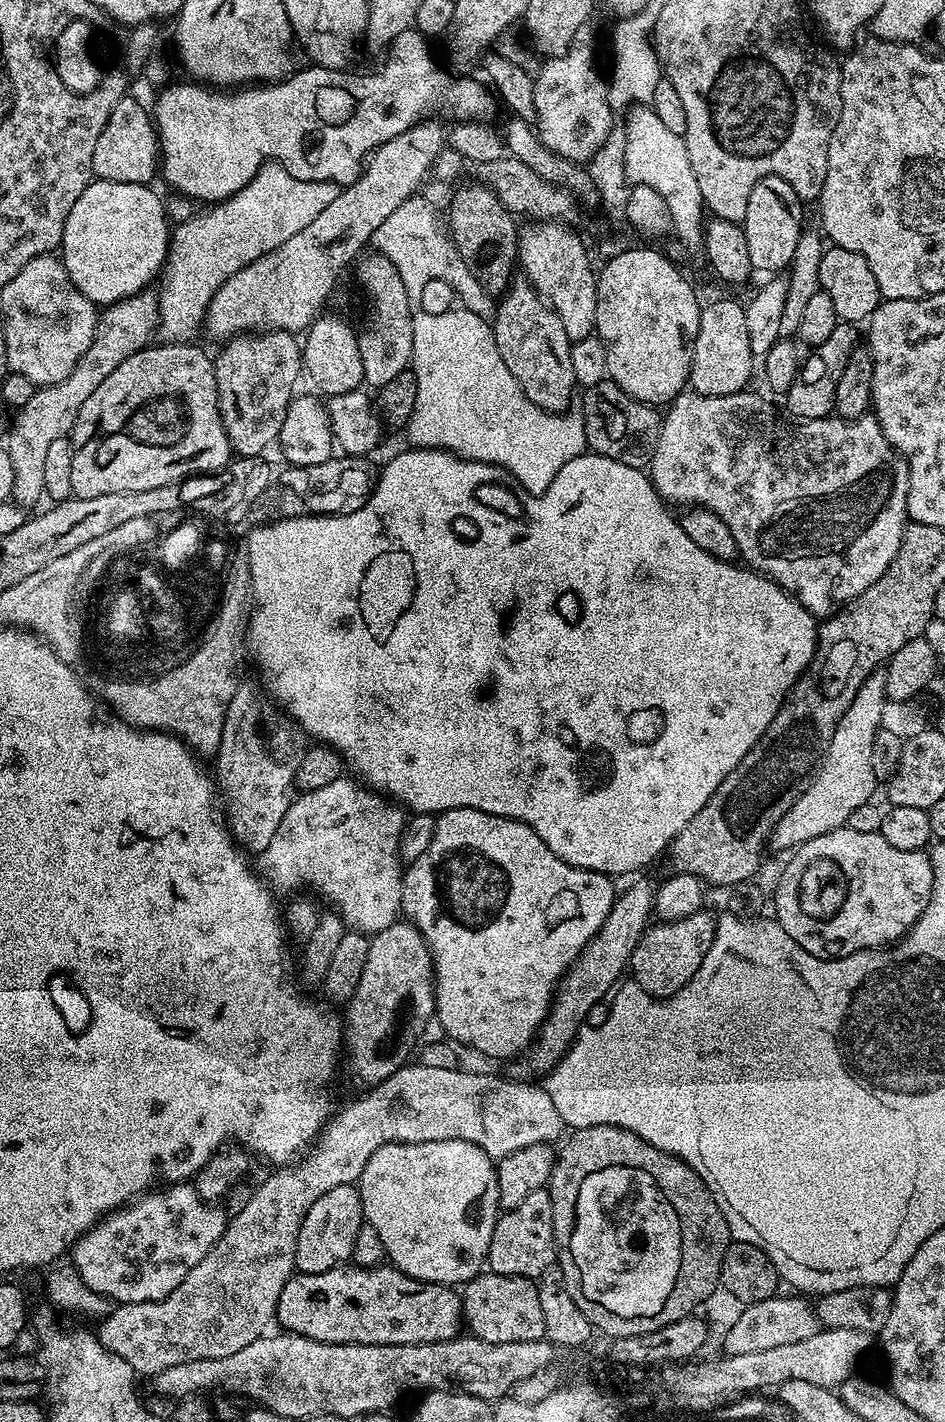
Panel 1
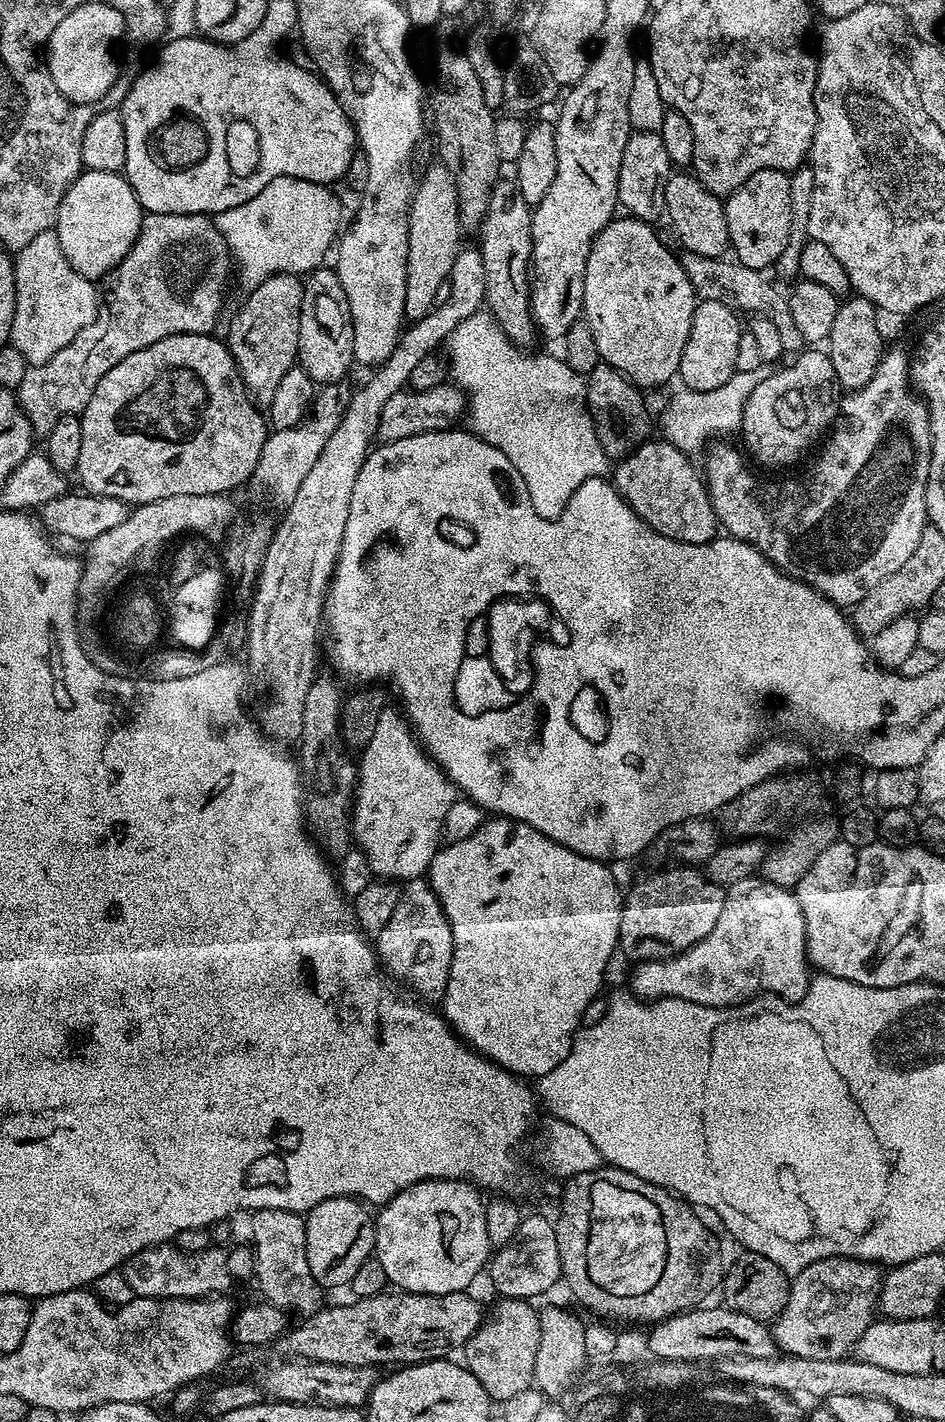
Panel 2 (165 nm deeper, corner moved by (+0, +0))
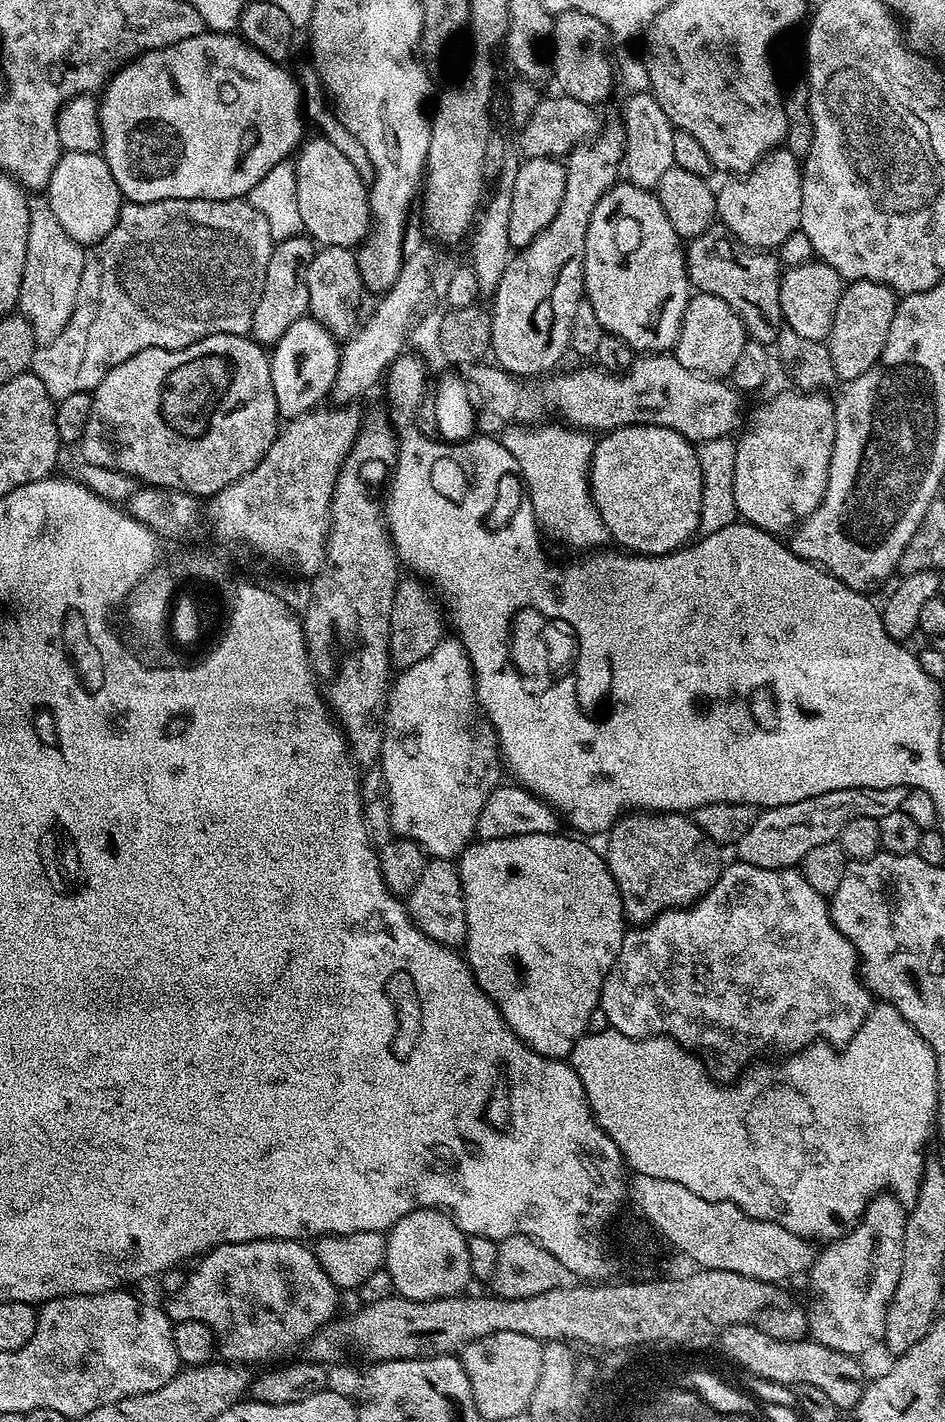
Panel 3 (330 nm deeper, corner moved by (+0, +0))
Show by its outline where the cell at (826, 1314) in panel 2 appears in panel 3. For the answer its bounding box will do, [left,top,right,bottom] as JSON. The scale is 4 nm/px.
[806,1196,905,1358]

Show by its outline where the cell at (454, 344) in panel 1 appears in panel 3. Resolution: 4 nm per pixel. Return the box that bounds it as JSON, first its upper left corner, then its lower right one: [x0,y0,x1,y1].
[502,422,610,550]

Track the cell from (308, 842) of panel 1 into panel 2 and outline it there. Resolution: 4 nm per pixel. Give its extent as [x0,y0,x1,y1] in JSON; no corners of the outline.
[351,707,458,882]

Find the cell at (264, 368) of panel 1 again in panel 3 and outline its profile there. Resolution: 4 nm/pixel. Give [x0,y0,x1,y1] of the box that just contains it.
[250,234,317,345]

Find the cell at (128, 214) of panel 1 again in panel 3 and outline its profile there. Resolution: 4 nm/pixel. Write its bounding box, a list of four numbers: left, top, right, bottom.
[46,152,122,246]

